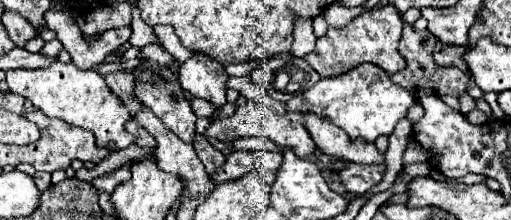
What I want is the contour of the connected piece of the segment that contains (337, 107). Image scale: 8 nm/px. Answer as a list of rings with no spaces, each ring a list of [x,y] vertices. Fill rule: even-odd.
[[[366,62],[346,72],[344,76],[318,80],[308,92],[286,102],[286,108],[290,112],[310,112],[324,120],[330,120],[332,124],[340,126],[350,136],[350,140],[362,138],[374,142],[382,134],[390,136],[398,120],[406,116],[412,104],[414,98],[410,96],[408,90],[400,88],[398,84],[392,84],[390,76],[382,68]]]

